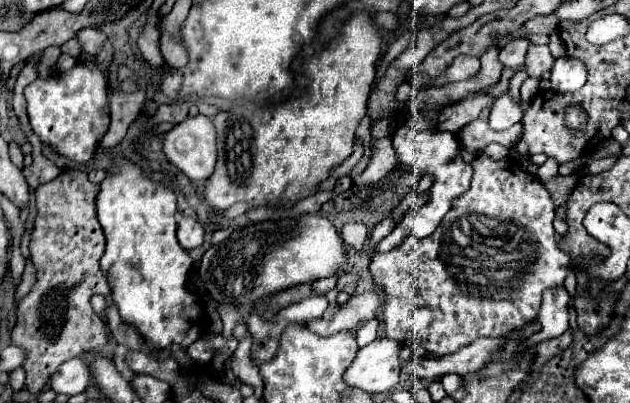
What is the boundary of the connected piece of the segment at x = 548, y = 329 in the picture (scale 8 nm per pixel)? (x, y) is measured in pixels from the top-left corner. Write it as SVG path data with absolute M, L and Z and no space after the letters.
M553 287L547 293L543 291L543 303L539 309L539 323L541 323L541 331L535 333L529 343L539 345L547 339L559 337L567 331L569 327L569 301L571 295L565 287Z

